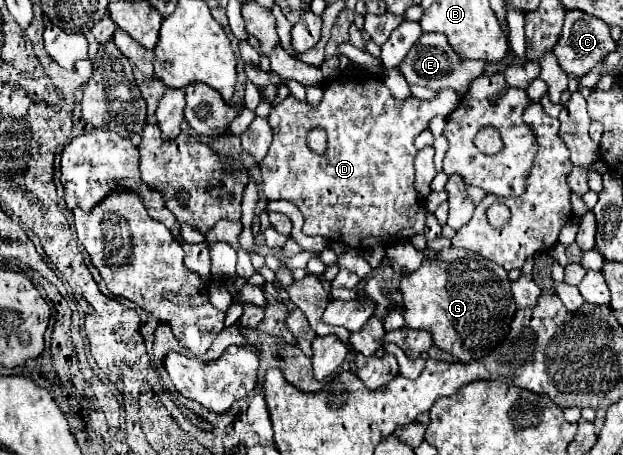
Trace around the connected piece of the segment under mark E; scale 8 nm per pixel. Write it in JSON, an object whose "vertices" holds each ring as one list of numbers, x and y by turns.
{"vertices":[[424,33,412,45,412,49,404,57,404,61,398,65,398,71,404,75,404,79,410,85,430,87,430,89,436,89,436,91,450,87,450,89,462,93,472,79,476,79,476,77,480,77,484,73,484,67,486,67,484,61,460,61,458,55,448,45,444,35,440,35,440,33]]}

